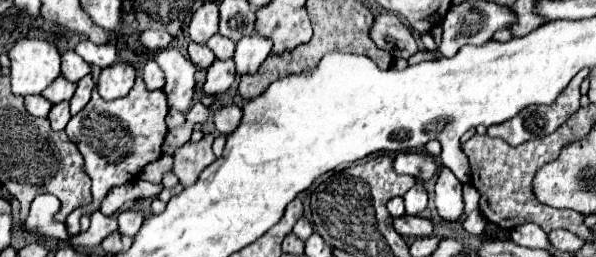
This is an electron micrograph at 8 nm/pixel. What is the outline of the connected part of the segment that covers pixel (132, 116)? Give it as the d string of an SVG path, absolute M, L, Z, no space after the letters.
M141 74L135 80L135 86L125 98L105 102L97 92L93 92L89 104L75 114L65 132L79 152L83 154L83 172L91 178L93 186L93 202L89 206L75 209L66 219L66 227L70 236L80 233L80 218L83 214L99 208L101 200L115 186L121 186L141 172L141 168L161 156L161 144L167 134L165 116L169 112L167 96L163 90L147 90Z

